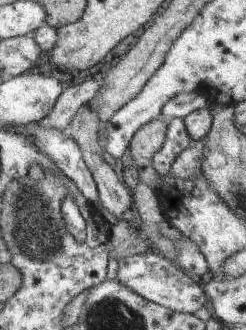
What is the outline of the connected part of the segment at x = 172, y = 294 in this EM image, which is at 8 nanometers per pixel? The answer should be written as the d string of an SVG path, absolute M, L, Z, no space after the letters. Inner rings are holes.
M153 252L138 253L137 255L118 259L118 262L119 270L116 278L119 278L123 285L129 286L146 300L176 312L192 314L196 310L204 308L206 302L208 302L209 298L203 291L203 287L198 285L197 279L184 272L162 254Z

